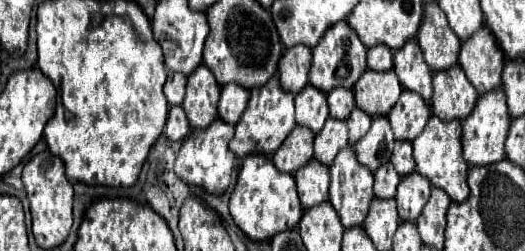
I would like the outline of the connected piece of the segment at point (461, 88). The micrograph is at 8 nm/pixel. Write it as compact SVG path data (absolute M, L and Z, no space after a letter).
M453 65L447 71L437 71L433 75L433 99L431 107L441 121L463 121L473 111L479 93L473 89L465 77L461 65Z

